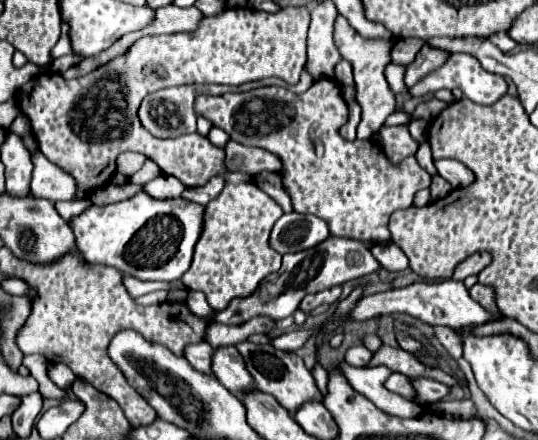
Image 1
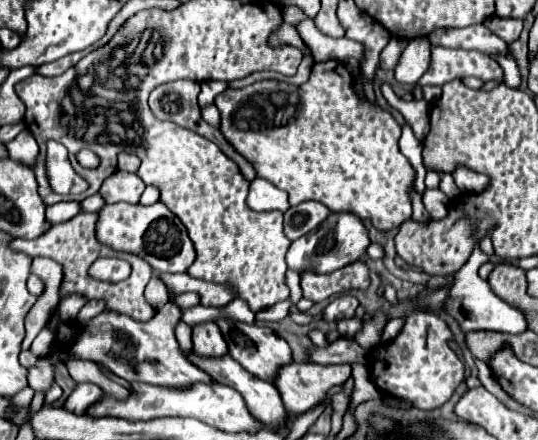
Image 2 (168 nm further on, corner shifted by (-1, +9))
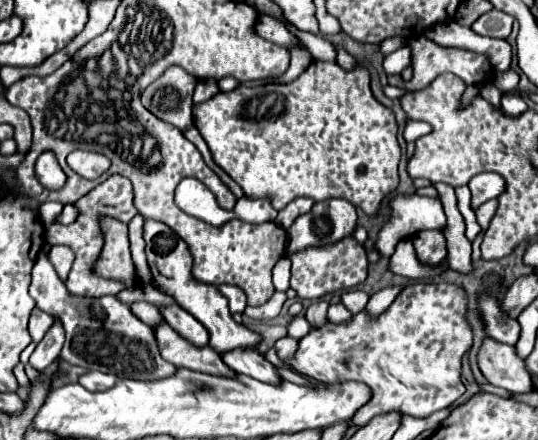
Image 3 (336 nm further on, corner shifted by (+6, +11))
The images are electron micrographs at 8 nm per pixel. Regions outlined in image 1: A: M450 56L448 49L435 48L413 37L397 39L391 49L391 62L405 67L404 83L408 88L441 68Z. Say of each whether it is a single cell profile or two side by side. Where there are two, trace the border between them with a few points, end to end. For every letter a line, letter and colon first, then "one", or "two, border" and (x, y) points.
A: two, border (425, 43), (415, 54), (412, 61), (405, 67)

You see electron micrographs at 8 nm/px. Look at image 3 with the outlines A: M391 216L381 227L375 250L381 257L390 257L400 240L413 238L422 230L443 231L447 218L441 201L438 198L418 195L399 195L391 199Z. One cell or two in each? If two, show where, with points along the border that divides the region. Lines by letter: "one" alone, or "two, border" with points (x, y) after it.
A: one

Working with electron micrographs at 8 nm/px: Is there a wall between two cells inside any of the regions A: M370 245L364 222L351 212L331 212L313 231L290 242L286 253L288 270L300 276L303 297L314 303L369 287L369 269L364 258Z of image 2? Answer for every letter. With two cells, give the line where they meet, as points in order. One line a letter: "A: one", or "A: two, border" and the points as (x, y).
A: two, border (363, 259), (359, 258), (326, 273), (307, 268), (298, 273)

